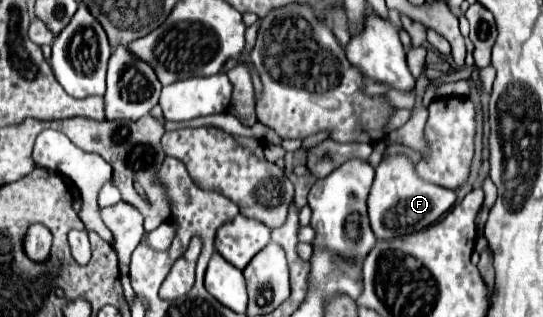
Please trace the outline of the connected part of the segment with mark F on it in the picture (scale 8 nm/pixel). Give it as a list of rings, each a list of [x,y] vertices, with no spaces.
[[[398,155],[398,157],[384,157],[384,161],[376,167],[376,177],[374,177],[374,183],[372,183],[372,189],[368,195],[368,215],[370,215],[370,225],[372,225],[374,235],[378,239],[392,239],[392,237],[416,233],[416,231],[424,229],[426,225],[432,225],[448,209],[452,209],[454,203],[456,203],[456,193],[452,189],[444,189],[440,185],[422,181],[414,171],[414,163],[408,157]]]

